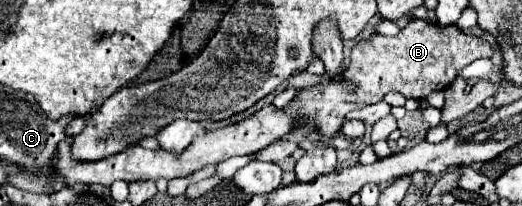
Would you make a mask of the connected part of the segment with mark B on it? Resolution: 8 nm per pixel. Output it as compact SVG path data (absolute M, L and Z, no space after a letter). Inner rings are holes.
M411 17L409 23L395 37L385 37L375 33L367 39L361 39L353 47L351 61L339 81L323 79L315 87L301 89L295 95L295 99L283 109L269 103L261 107L257 113L253 113L251 117L247 117L245 121L239 121L227 127L205 129L203 135L191 141L191 145L181 153L181 157L173 157L173 153L167 153L165 149L151 151L151 149L143 149L135 145L131 149L125 149L123 153L117 153L115 157L83 163L71 157L71 141L75 139L75 135L67 135L59 143L59 149L55 149L55 173L63 177L67 185L99 183L105 187L109 187L117 179L131 183L141 179L169 181L175 177L187 177L205 165L211 165L211 163L217 165L233 155L253 155L259 149L283 139L287 133L297 131L301 121L311 123L323 137L333 137L339 133L345 121L345 115L349 111L379 103L389 91L399 91L407 95L407 99L425 99L429 93L443 91L447 85L451 85L463 67L467 67L475 59L491 57L493 53L495 49L491 43L487 43L485 39L477 35L461 31L455 25L439 27L425 19Z

